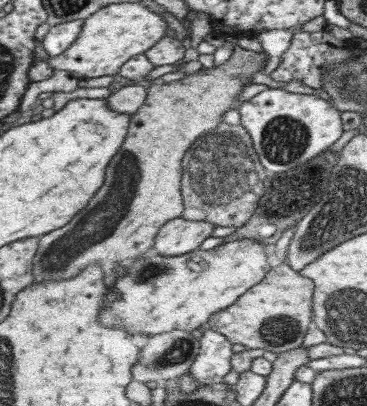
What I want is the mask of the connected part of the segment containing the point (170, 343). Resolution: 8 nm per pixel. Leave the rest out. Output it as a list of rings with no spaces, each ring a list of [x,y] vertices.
[[[172,330],[149,337],[149,342],[140,349],[138,359],[132,365],[132,379],[146,383],[147,381],[171,380],[179,378],[188,372],[192,362],[196,360],[200,351],[200,339],[194,337],[192,332],[184,330]]]

